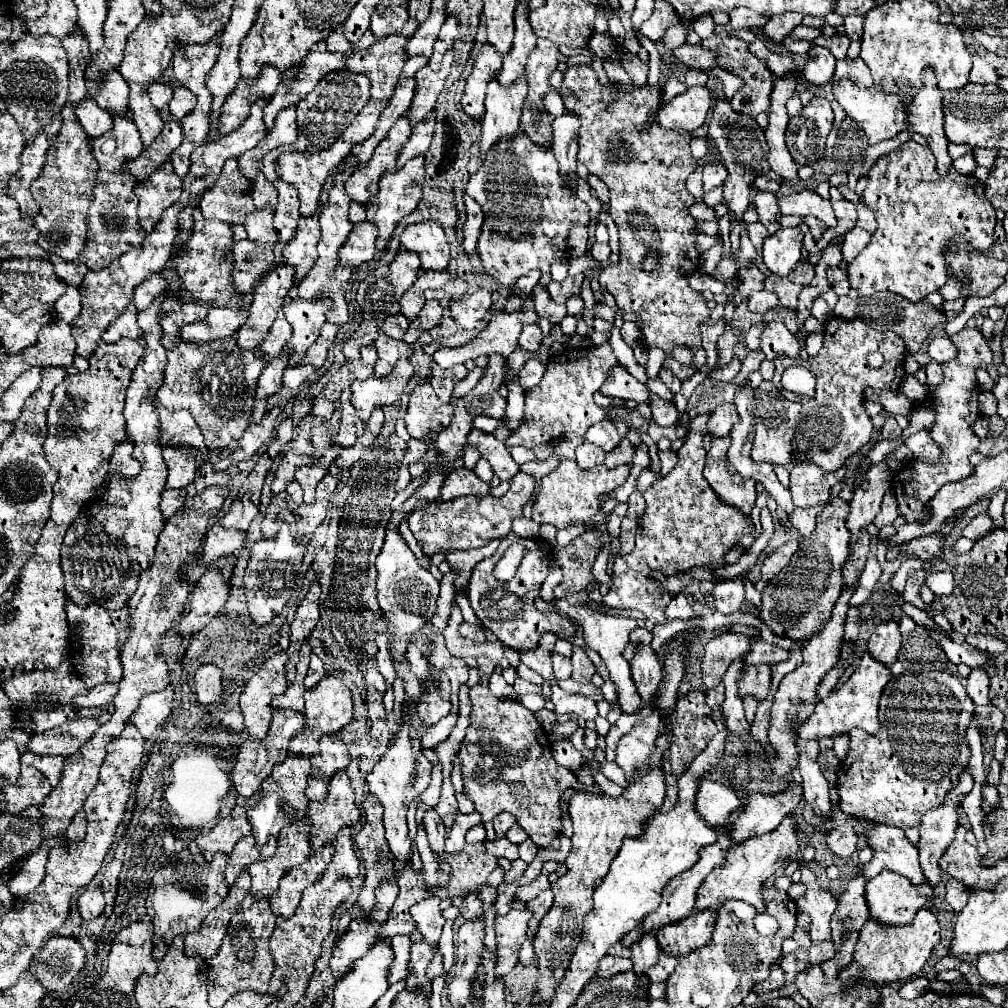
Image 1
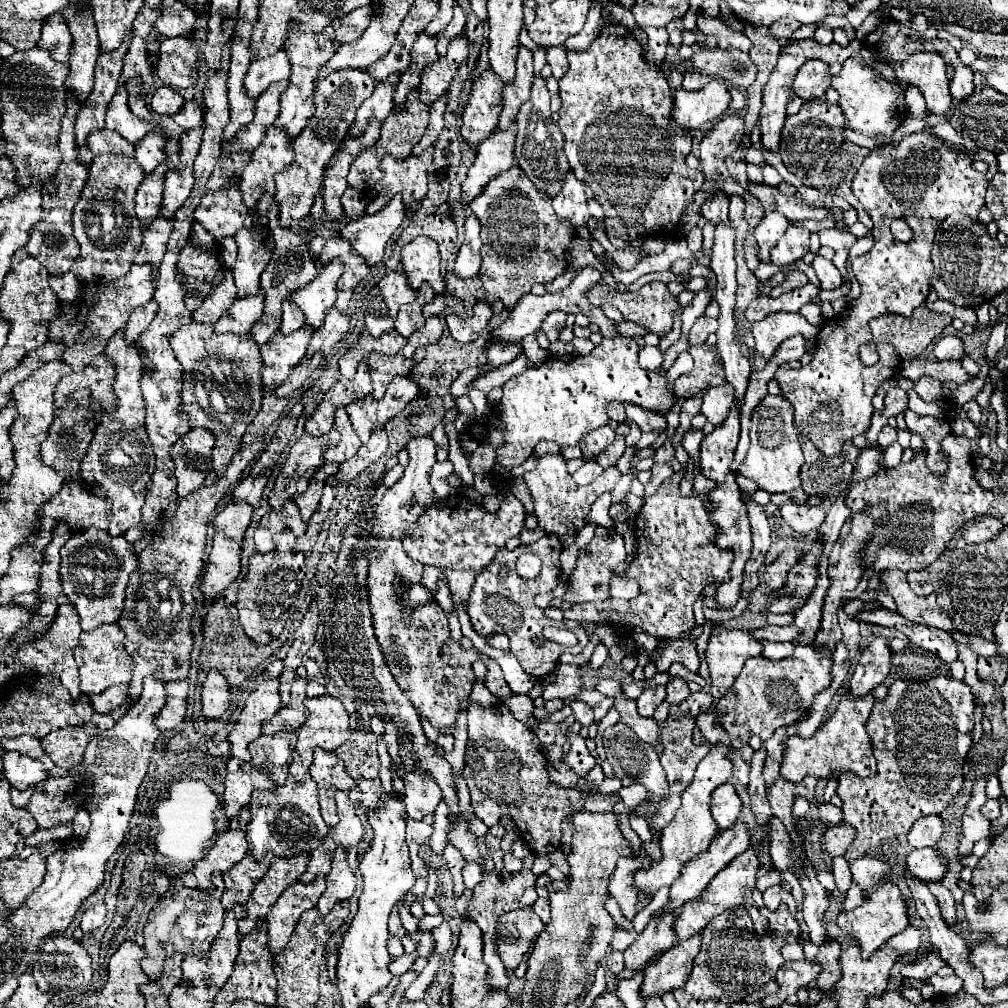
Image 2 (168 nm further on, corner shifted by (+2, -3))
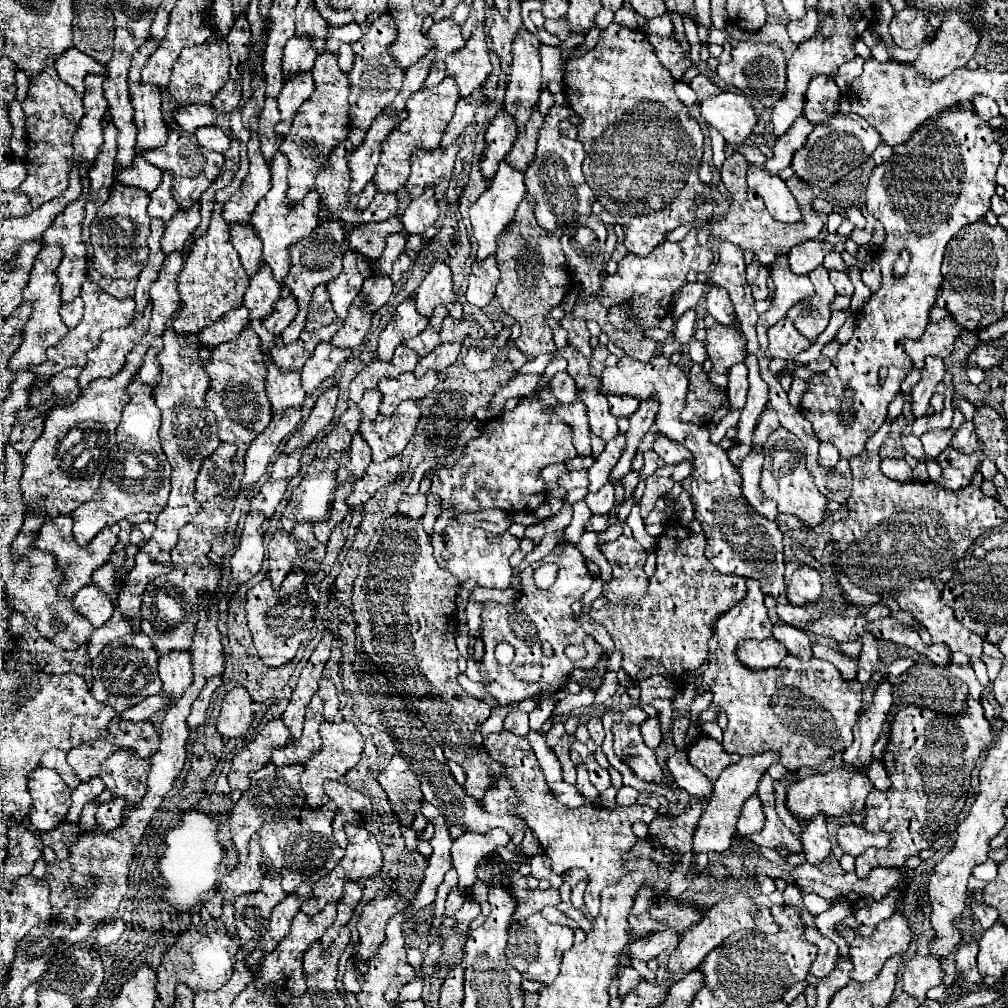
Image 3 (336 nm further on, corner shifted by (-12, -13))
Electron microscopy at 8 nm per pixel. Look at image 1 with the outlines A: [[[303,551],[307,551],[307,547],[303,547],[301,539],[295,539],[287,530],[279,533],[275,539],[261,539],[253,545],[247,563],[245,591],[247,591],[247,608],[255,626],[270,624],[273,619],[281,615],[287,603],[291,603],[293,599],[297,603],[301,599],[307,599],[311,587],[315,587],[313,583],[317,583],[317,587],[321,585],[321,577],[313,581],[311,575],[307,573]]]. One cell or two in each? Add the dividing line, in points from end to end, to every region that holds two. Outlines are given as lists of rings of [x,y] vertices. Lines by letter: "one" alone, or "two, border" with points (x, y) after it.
A: one

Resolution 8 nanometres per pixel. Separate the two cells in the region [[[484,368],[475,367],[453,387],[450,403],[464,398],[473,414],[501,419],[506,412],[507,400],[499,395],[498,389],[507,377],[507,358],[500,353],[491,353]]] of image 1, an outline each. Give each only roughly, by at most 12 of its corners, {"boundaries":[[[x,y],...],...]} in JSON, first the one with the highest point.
{"boundaries":[[[491,353],[479,383],[464,397],[473,414],[501,419],[507,400],[498,389],[507,358]],[[475,367],[453,387],[450,403],[464,398],[483,375]]]}

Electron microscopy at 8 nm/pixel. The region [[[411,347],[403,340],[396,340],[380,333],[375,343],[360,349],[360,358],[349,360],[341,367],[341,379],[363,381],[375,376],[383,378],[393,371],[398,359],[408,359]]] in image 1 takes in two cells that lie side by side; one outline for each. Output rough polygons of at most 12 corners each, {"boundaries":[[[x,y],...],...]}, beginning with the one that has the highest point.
{"boundaries":[[[380,333],[374,343],[374,376],[393,371],[398,359],[408,359],[411,347]],[[374,343],[360,349],[360,358],[341,367],[341,379],[363,381],[374,376]]]}

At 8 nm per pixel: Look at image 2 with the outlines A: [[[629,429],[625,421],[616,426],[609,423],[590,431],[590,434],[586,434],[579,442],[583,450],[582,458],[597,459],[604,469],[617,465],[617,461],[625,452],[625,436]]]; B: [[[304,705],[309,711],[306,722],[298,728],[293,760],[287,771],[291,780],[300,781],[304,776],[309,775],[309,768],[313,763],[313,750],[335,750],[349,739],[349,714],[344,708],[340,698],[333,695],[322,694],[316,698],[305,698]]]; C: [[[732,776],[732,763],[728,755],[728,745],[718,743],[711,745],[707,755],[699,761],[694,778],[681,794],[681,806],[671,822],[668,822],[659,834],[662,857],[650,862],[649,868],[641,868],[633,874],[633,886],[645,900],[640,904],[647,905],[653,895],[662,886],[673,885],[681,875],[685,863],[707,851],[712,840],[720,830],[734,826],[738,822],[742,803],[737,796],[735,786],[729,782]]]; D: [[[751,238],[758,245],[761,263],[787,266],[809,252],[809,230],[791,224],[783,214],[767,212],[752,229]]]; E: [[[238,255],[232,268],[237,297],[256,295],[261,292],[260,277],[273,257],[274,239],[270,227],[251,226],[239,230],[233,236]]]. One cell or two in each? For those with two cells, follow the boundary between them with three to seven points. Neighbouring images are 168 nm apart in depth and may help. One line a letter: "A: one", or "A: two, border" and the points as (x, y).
A: two, border (615, 426), (615, 434), (611, 443), (595, 458)
B: one
C: two, border (728, 781), (721, 783), (711, 793), (709, 802), (710, 814), (719, 830)
D: two, border (790, 223), (770, 249), (770, 262)
E: one

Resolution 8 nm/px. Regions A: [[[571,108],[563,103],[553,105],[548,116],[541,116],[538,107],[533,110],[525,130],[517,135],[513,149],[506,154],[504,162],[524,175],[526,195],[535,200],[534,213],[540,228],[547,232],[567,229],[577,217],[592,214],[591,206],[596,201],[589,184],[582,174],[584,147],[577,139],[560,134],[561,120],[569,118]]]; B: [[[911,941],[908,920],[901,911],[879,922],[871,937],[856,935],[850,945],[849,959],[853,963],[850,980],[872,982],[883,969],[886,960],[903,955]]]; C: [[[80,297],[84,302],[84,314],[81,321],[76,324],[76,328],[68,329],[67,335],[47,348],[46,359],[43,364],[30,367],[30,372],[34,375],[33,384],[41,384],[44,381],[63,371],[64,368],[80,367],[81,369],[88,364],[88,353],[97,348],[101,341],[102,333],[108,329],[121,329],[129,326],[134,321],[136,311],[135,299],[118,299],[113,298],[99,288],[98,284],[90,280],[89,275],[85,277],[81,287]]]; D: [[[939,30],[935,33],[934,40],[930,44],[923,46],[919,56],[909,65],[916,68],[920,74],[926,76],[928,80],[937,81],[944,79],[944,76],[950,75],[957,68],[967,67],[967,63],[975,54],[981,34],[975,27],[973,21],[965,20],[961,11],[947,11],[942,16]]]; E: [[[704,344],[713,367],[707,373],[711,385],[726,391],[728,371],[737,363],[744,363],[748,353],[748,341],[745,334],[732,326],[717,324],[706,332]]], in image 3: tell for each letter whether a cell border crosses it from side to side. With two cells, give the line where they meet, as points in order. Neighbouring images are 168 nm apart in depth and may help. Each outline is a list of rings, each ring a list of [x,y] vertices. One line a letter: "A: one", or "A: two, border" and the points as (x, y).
A: two, border (544, 117), (538, 131), (535, 155), (524, 175)
B: one
C: one
D: one
E: one

